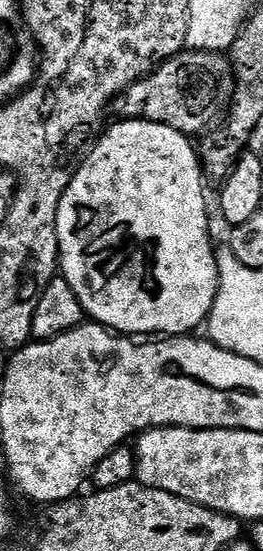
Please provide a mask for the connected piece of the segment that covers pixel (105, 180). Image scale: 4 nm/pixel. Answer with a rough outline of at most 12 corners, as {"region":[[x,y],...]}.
{"region":[[115,122],[58,210],[93,322],[186,337],[218,292],[187,136]]}

